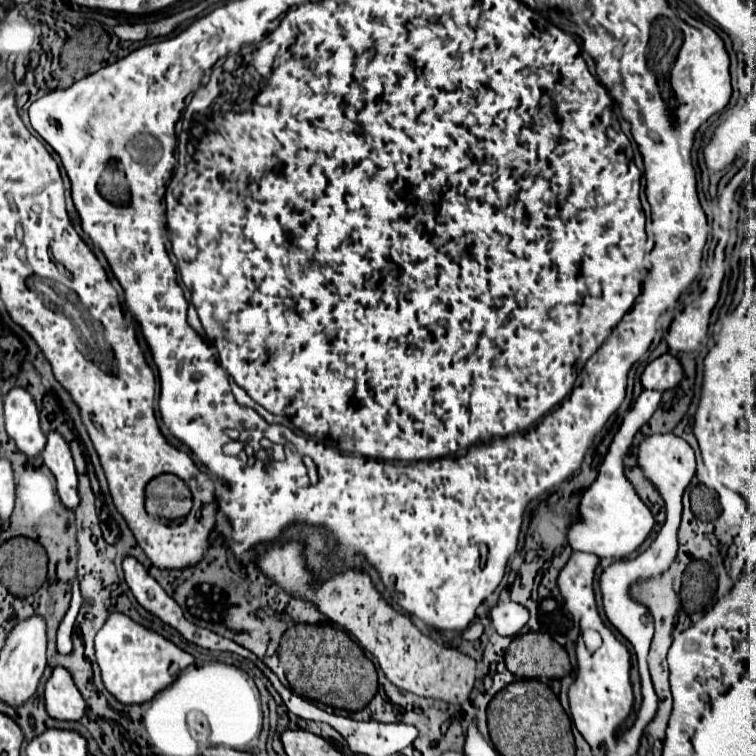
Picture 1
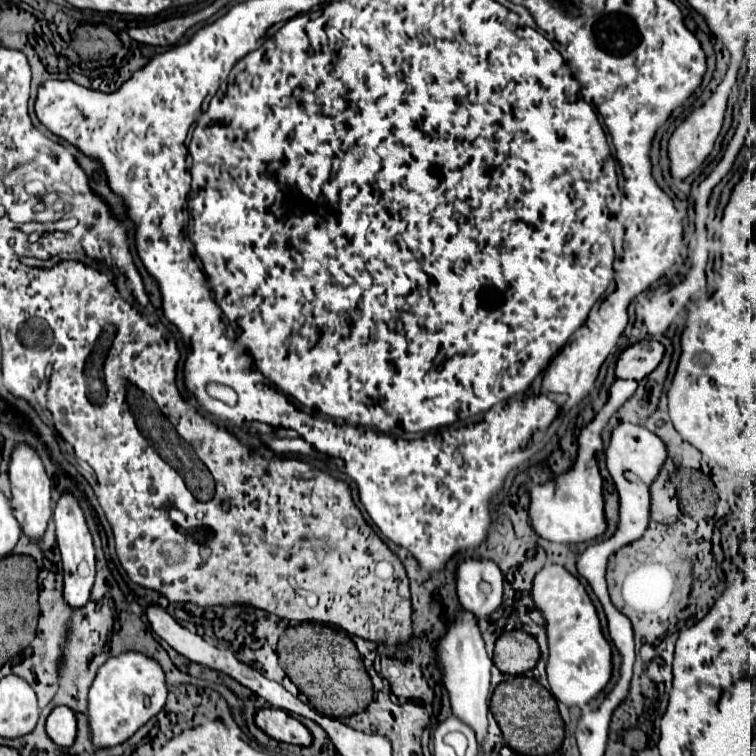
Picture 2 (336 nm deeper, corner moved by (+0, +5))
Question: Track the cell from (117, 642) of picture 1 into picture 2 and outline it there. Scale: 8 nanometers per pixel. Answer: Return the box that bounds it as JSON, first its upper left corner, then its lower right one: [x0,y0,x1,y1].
[88,651,166,747]

